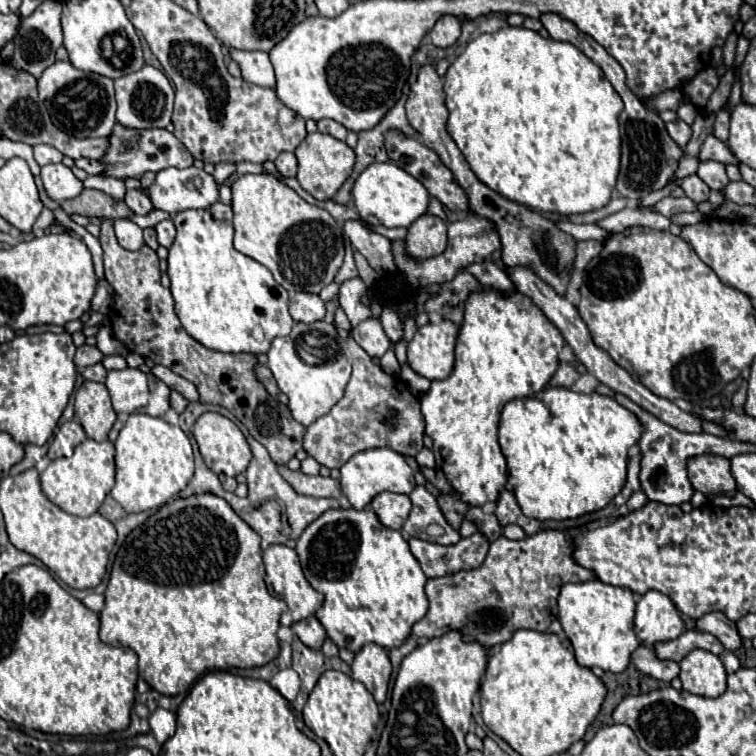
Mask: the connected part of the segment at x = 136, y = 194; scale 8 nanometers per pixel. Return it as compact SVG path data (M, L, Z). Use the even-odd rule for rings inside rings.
M127 189L127 193L125 193L125 203L127 203L127 205L131 207L131 211L137 213L137 215L147 215L147 213L153 209L149 197L147 197L141 189Z

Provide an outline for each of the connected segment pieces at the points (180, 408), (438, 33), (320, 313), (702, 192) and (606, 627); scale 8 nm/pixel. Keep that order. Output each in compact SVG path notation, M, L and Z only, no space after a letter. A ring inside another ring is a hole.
M171 389L171 395L169 395L169 403L171 403L171 409L175 409L177 413L183 413L189 405L189 401L175 389Z
M445 15L445 17L441 17L435 23L435 27L429 33L429 39L431 39L431 43L435 47L445 49L445 47L455 45L459 35L461 35L461 23L459 23L459 19L451 17L451 15Z
M301 291L291 297L289 313L297 323L315 323L325 317L325 303L319 299L319 295Z
M689 175L689 177L685 177L681 187L683 187L685 195L687 195L691 201L699 201L699 203L703 203L703 201L709 199L709 187L707 187L697 175Z
M599 579L585 583L567 583L559 593L559 621L575 649L575 659L581 667L601 667L603 671L621 673L631 663L639 639L633 631L635 599L627 587L601 583Z

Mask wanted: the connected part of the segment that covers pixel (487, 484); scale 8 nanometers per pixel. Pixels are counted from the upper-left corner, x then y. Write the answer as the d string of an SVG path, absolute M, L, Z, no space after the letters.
M481 289L479 293L471 293L471 297L467 297L465 301L465 317L463 317L463 323L459 327L459 335L457 335L457 345L455 345L455 367L453 367L453 373L447 377L447 379L441 379L441 381L433 381L429 391L421 397L421 413L425 417L425 433L433 439L433 453L435 453L435 459L437 459L437 465L443 469L445 477L449 479L451 487L461 495L461 499L471 505L471 507L481 507L485 505L487 501L497 501L499 497L499 491L503 489L505 481L507 481L507 465L505 465L505 457L501 453L501 447L499 447L499 441L497 441L497 425L499 425L499 415L503 411L503 407L511 401L511 399L517 399L517 397L529 397L529 395L535 395L539 393L553 377L553 373L557 371L559 367L559 351L563 349L565 345L565 339L561 335L561 331L545 317L545 313L523 293L515 291L511 293L511 297L499 297L499 293L495 293L495 289Z

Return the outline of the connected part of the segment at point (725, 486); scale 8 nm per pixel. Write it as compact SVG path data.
M695 455L691 461L687 461L687 471L689 471L689 481L691 485L705 493L735 493L735 479L731 475L731 463L727 457L721 455Z

